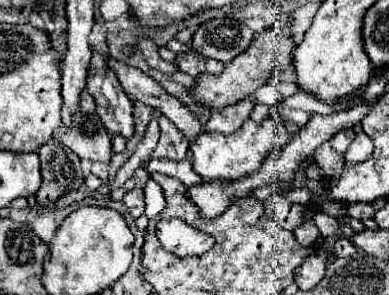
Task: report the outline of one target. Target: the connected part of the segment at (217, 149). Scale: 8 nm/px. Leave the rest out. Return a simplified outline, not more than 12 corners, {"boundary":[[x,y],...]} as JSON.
{"boundary":[[271,116],[191,144],[205,182],[257,172],[291,134]]}

